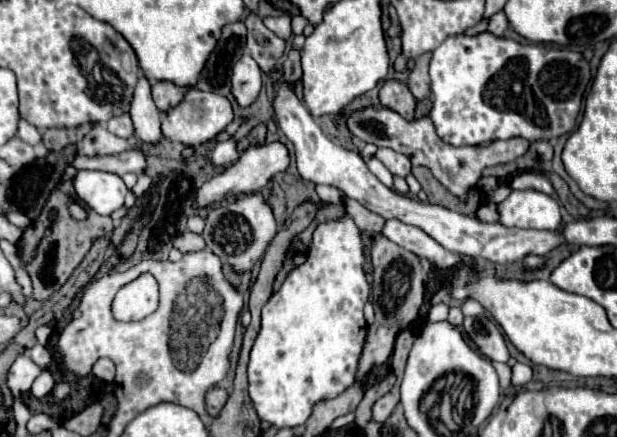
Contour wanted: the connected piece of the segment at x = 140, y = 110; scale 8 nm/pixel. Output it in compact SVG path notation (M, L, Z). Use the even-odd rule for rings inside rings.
M141 75L137 85L135 85L129 115L131 115L133 125L135 125L135 135L141 141L157 143L161 139L161 113L153 103L151 83L145 75Z

